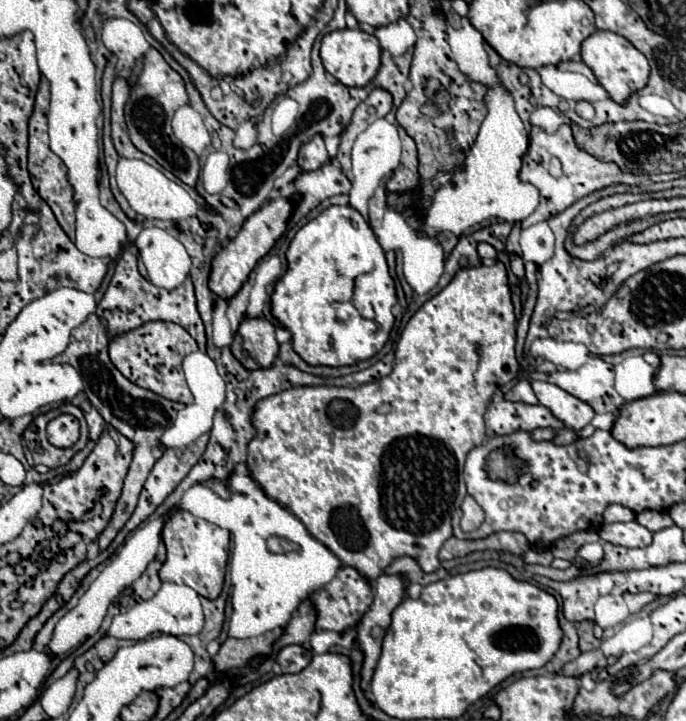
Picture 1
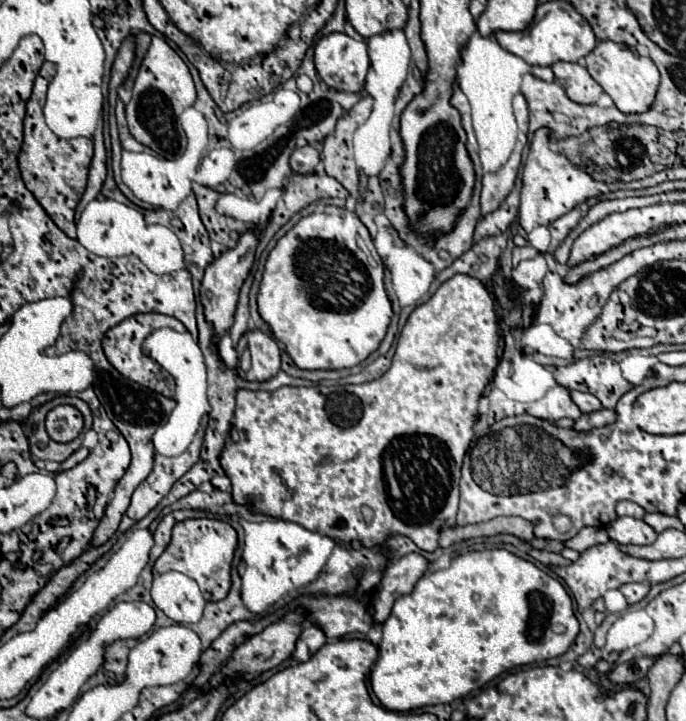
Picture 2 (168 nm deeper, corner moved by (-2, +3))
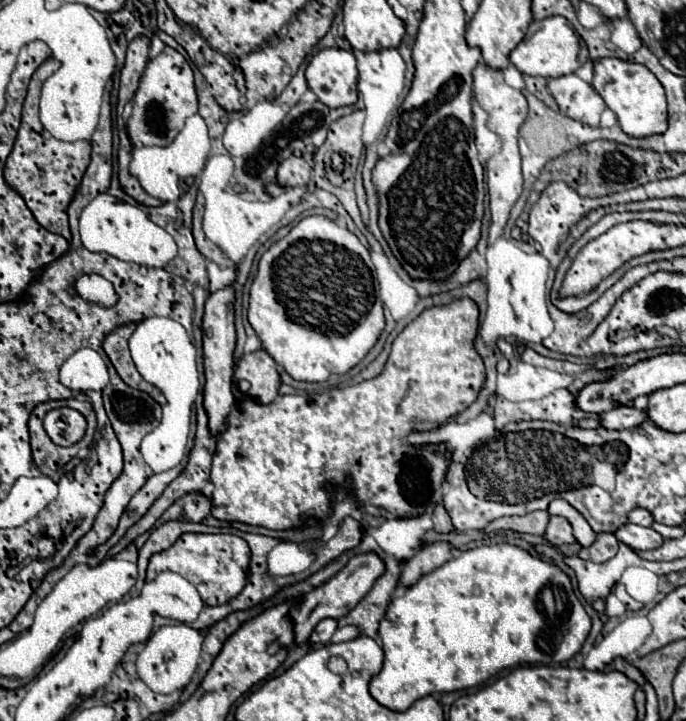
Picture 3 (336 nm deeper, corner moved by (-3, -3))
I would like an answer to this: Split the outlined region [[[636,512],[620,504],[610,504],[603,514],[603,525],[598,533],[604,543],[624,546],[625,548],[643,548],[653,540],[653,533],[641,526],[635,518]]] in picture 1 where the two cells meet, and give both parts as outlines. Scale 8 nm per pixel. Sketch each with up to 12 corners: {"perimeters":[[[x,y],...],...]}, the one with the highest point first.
{"perimeters":[[[610,504],[603,523],[630,522],[636,512],[620,504]],[[636,520],[603,523],[604,543],[643,548],[653,533]]]}

